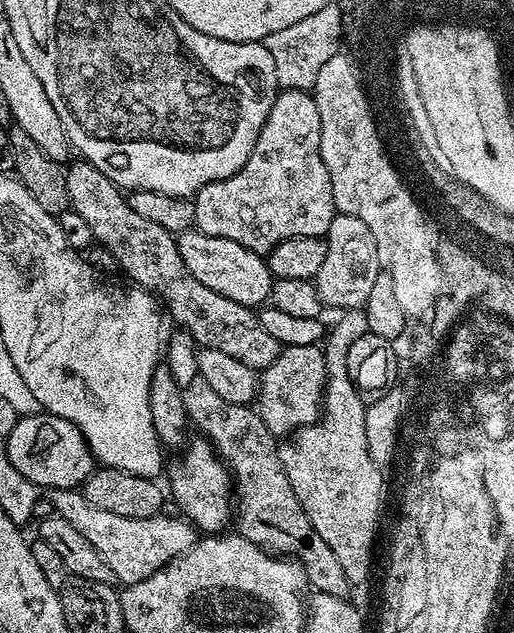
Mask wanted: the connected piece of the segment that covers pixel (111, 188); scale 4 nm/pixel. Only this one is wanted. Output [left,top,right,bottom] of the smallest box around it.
[64,159,282,371]

